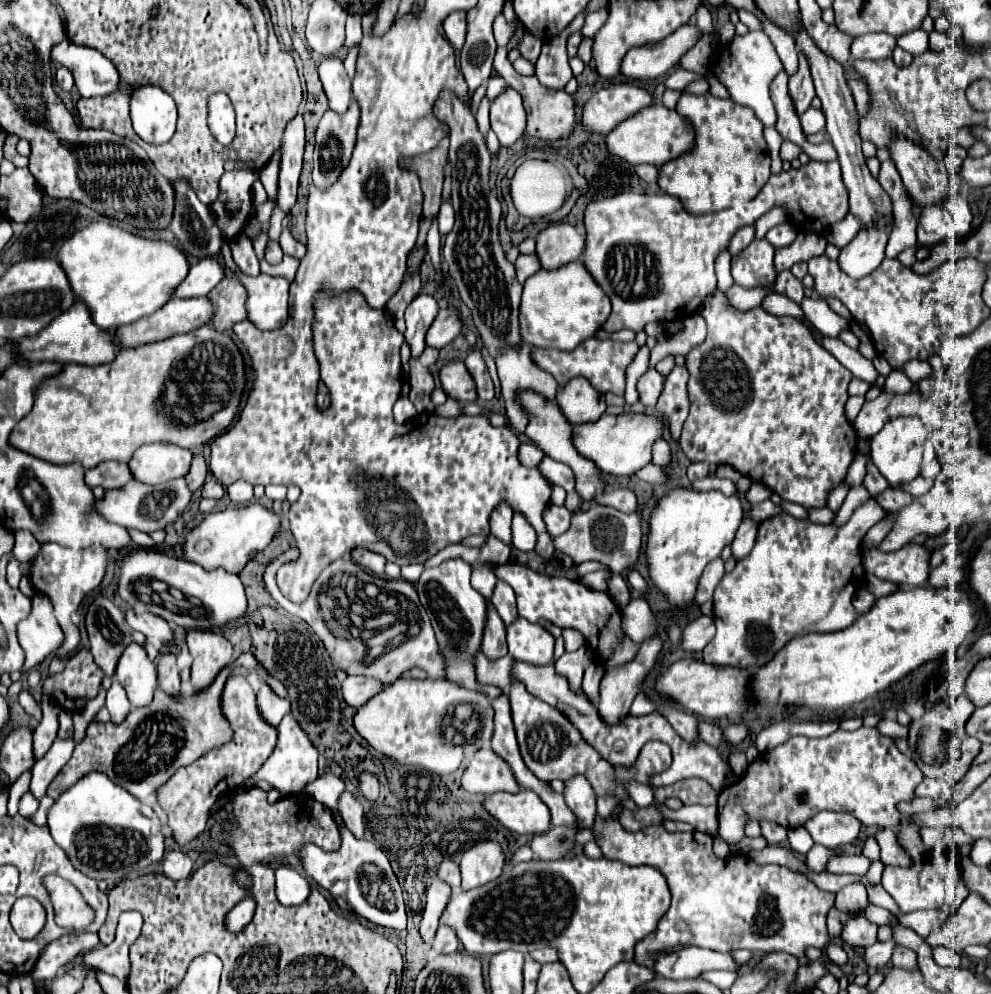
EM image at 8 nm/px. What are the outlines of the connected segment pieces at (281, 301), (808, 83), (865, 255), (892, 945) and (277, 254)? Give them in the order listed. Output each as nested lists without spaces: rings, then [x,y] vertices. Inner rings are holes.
[[[228,243],[222,245],[224,267],[238,275],[238,281],[246,289],[246,313],[248,321],[260,331],[276,331],[286,323],[288,317],[288,287],[290,283],[282,277],[270,277],[260,273],[258,277],[248,277],[234,263]]]
[[[798,53],[798,71],[790,77],[790,97],[796,105],[798,115],[800,115],[800,111],[808,109],[812,99],[816,97],[814,81],[810,75],[810,61],[802,53]]]
[[[878,215],[872,223],[862,227],[856,237],[840,251],[838,263],[842,271],[854,279],[872,273],[884,259],[884,249],[892,227],[894,217],[890,215]]]
[[[894,939],[884,941],[884,943],[876,941],[874,945],[870,945],[870,947],[866,949],[864,961],[866,961],[868,967],[874,967],[874,969],[878,967],[878,969],[882,969],[882,967],[886,967],[886,965],[890,963],[894,949],[896,949],[896,941],[894,941]]]
[[[274,241],[268,243],[268,249],[266,249],[266,261],[268,261],[270,265],[278,265],[278,263],[282,261],[282,249],[280,249],[278,243],[274,243]]]

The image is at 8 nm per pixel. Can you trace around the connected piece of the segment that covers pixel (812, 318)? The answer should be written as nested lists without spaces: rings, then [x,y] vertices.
[[[804,299],[800,303],[806,319],[826,337],[838,337],[838,331],[842,331],[842,327],[848,327],[848,321],[838,317],[826,301],[822,299]]]

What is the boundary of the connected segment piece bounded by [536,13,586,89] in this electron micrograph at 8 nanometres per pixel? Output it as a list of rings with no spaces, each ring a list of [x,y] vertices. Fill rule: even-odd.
[[[580,13],[562,35],[558,35],[554,41],[546,41],[542,45],[542,53],[536,63],[536,77],[542,85],[546,85],[550,89],[564,89],[566,83],[572,79],[572,71],[570,71],[568,57],[566,57],[566,37],[572,31],[580,31],[584,17],[586,15]]]

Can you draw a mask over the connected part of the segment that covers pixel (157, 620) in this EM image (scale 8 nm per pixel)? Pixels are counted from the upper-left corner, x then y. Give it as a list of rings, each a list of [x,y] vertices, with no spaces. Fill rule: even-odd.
[[[128,609],[128,611],[124,611],[124,619],[126,619],[130,629],[136,629],[136,631],[144,633],[146,639],[158,639],[162,643],[168,643],[168,641],[174,639],[174,633],[172,633],[170,625],[154,613],[148,613],[148,611],[136,613],[136,611]]]

